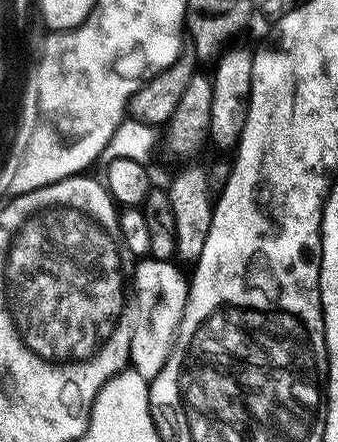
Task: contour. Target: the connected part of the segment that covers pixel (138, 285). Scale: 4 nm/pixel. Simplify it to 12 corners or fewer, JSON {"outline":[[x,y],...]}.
{"outline":[[174,262],[135,267],[130,370],[165,365],[187,304]]}

